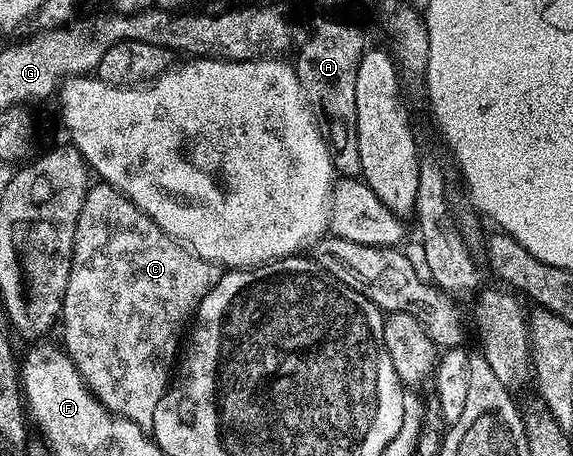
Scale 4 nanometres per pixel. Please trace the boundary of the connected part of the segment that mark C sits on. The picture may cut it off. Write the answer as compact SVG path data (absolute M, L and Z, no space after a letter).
M108 184L90 185L77 221L73 263L65 298L61 302L59 326L65 329L65 353L75 364L89 391L112 414L131 420L140 430L152 431L155 404L159 404L169 387L183 335L196 315L199 304L221 279L222 273L218 263L201 258L159 228L155 220L148 218L116 187Z

